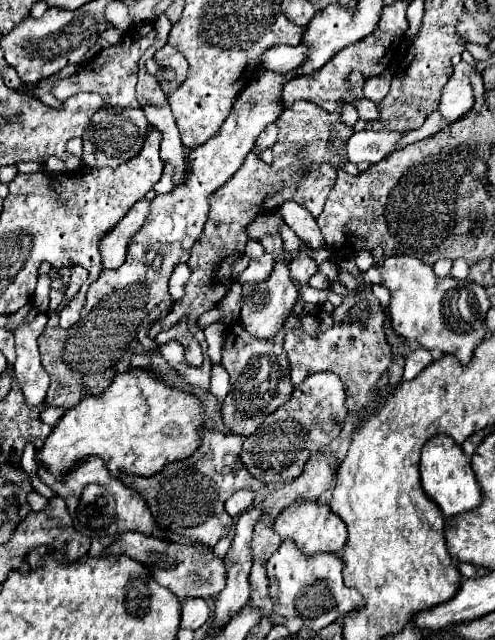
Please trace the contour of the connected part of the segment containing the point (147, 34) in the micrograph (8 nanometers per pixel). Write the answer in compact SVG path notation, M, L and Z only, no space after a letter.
M139 23L133 25L121 39L119 45L113 45L109 49L103 49L101 53L97 53L91 61L83 63L81 69L71 75L65 77L61 81L55 81L51 93L59 99L59 101L67 101L69 97L81 93L81 91L89 91L89 93L97 93L103 97L103 101L107 105L121 105L121 107L139 107L137 99L135 99L135 85L137 85L137 61L141 59L141 55L145 53L147 47L151 47L155 41L155 25L151 23Z

